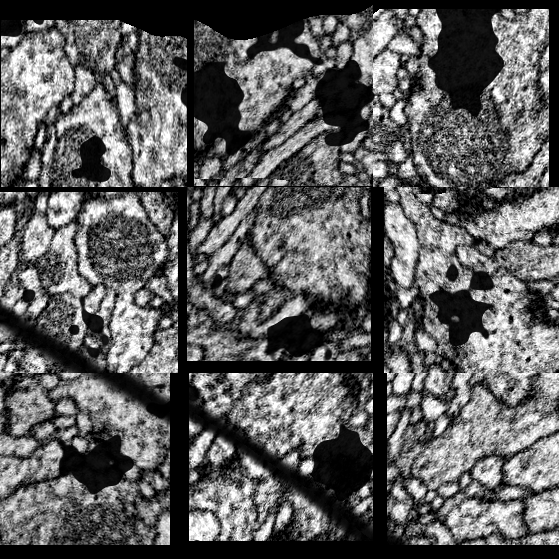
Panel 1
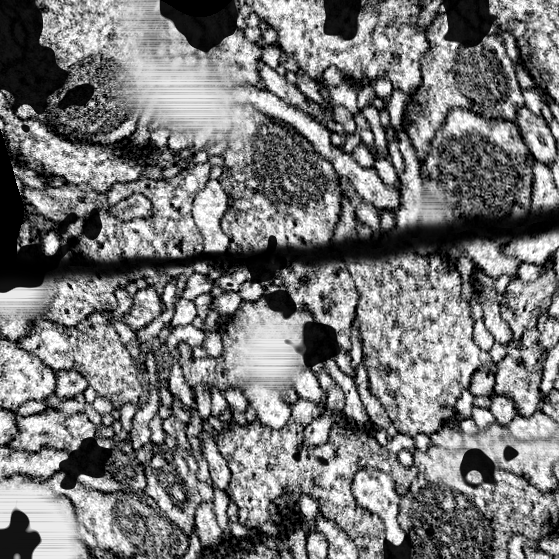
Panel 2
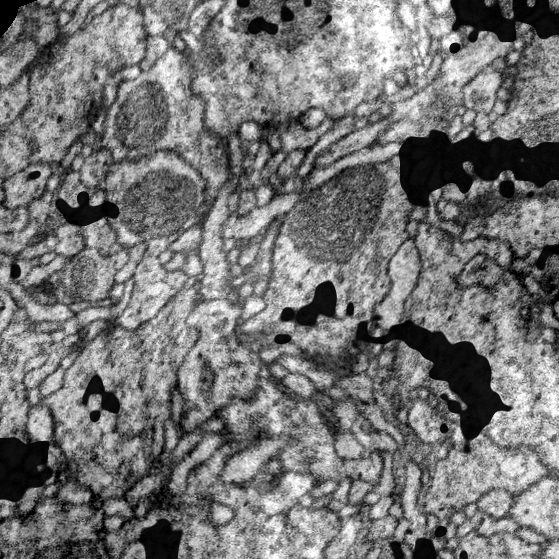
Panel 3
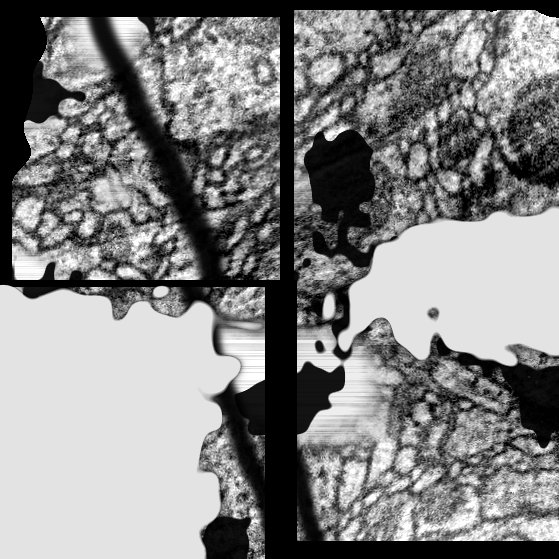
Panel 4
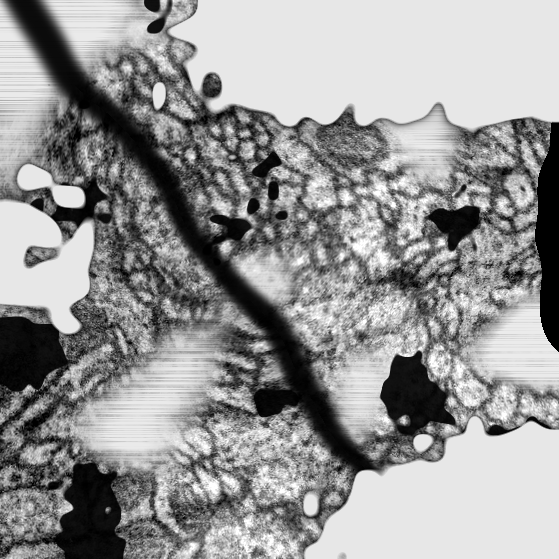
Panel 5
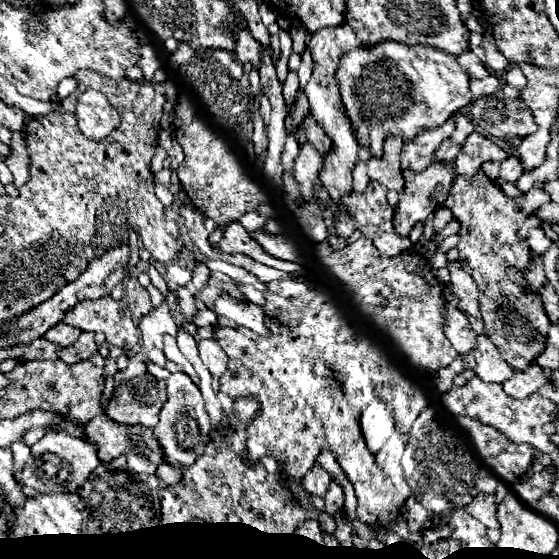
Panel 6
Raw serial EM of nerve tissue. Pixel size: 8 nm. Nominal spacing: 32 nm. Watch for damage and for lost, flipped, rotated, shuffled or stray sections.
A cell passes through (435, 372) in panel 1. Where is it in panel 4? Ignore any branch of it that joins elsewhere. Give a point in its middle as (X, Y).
(455, 378)

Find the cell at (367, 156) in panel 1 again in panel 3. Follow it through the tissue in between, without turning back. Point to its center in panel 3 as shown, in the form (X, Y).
(423, 120)

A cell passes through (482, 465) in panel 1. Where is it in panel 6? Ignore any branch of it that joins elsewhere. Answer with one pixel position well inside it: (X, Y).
(63, 335)

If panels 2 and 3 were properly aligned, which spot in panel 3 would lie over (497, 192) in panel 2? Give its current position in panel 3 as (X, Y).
(141, 214)

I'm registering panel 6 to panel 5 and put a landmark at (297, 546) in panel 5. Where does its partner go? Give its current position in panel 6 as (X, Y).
(282, 503)

